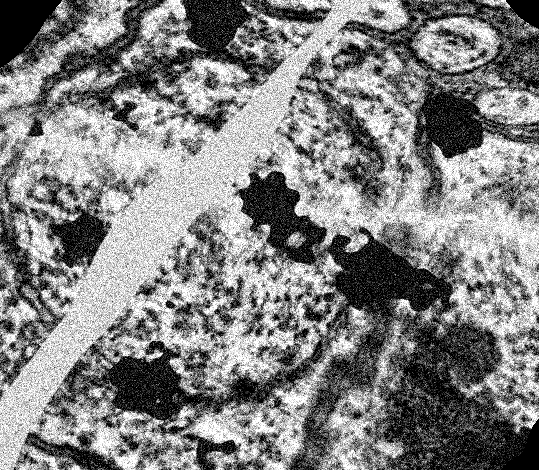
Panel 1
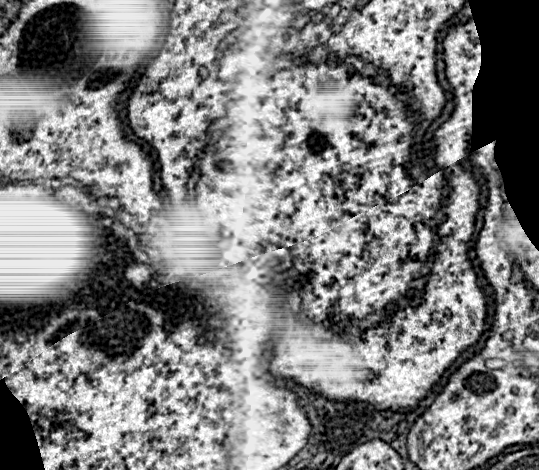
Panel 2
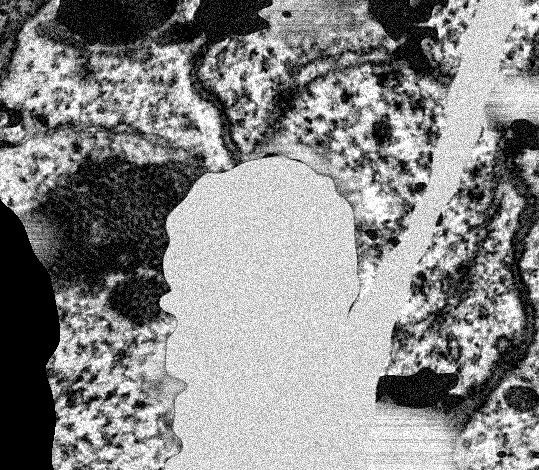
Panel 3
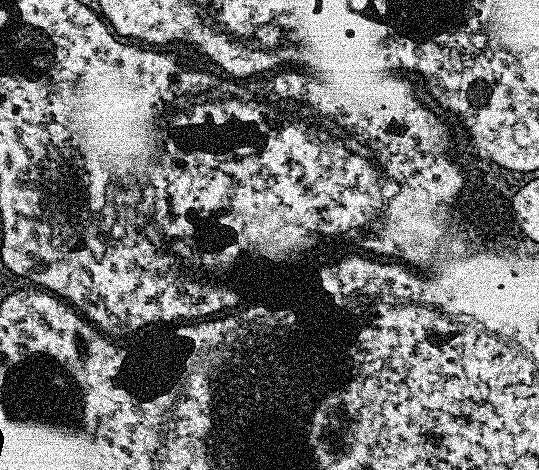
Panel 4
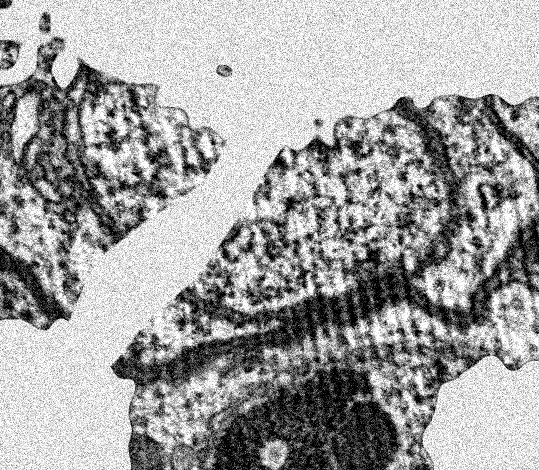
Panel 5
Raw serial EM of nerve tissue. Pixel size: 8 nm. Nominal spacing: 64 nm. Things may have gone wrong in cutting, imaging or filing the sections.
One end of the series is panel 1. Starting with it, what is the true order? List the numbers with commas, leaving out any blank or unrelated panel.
1, 5, 2, 3, 4

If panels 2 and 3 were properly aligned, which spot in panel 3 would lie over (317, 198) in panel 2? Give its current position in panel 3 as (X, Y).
(382, 188)

